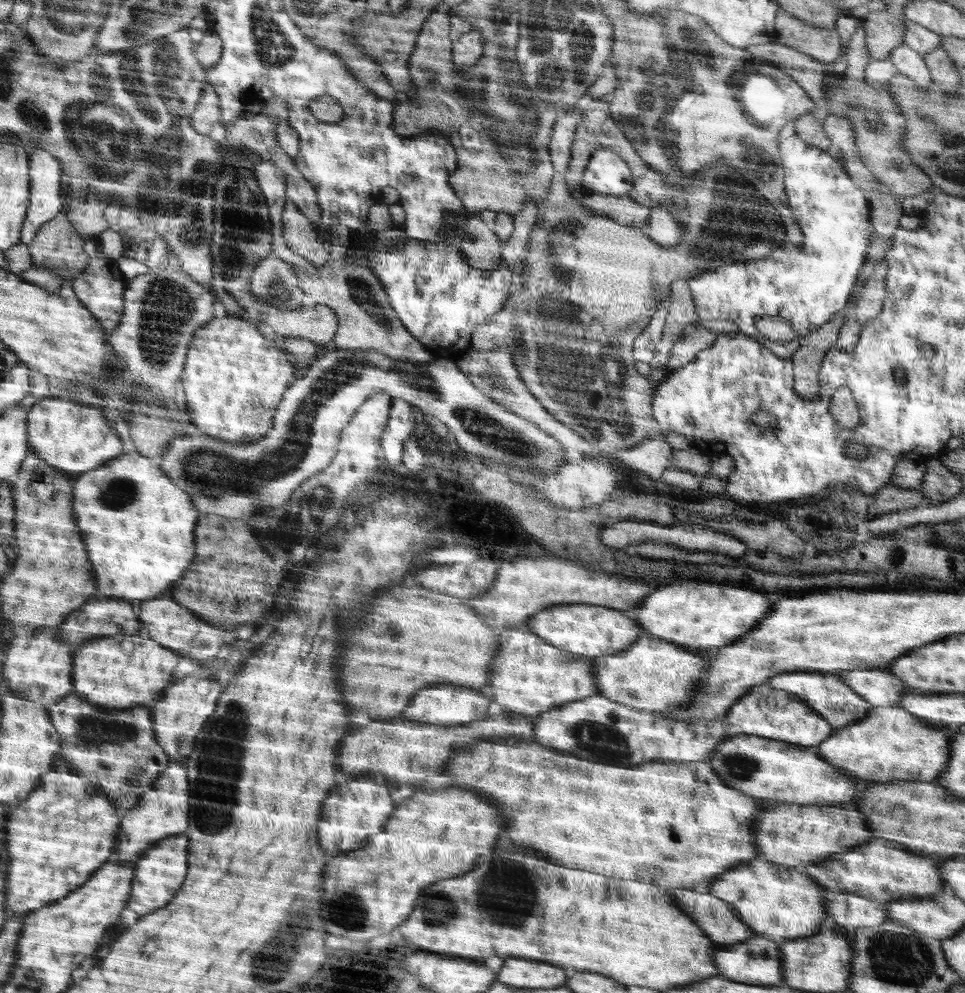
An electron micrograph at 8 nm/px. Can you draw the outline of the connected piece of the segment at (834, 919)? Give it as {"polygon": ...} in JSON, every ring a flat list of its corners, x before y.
{"polygon":[[826,892,831,918,824,926,842,926,853,930,880,926,891,920,886,905,876,905,865,896,854,893]]}

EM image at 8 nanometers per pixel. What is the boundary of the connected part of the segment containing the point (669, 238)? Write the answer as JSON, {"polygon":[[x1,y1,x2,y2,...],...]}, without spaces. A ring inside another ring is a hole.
{"polygon":[[664,205,651,208,649,218,642,227,642,231,656,244,664,247,676,246,685,235,680,221,676,220]]}

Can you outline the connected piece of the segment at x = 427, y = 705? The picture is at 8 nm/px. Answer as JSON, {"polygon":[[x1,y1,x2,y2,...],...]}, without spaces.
{"polygon":[[437,684,434,687,423,688,412,698,408,708,404,711,403,720,416,721,419,723,446,725,462,725,471,723,484,717,491,700,480,691,470,687,451,684]]}

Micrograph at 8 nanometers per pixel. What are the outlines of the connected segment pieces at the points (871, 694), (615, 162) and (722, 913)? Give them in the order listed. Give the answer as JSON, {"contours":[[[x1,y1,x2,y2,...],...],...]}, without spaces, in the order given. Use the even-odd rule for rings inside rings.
{"contours":[[[856,669,837,674,856,693,866,697,872,707,896,707,899,698,910,692,905,682,887,669]],[[604,148,592,156,592,164,584,170,584,192,596,192,596,194,612,194,620,196,632,190,632,174,626,166,626,162,614,154,612,150]],[[675,888,670,893,674,893,680,909,695,918,697,924,702,927,703,932,718,945,729,946,741,943,756,935,748,925,737,918,736,911,734,911,731,904,709,892,697,892,694,891,694,888]]]}

